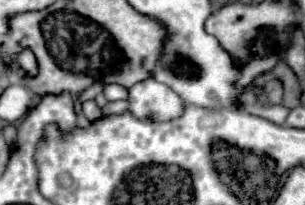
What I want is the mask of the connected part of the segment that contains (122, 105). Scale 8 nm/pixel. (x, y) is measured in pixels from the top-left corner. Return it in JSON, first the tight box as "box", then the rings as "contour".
{"box":[102,100,128,118],"contour":[[[118,100],[118,102],[108,102],[102,108],[102,118],[110,118],[110,116],[120,116],[128,110],[128,102],[126,100]]]}

